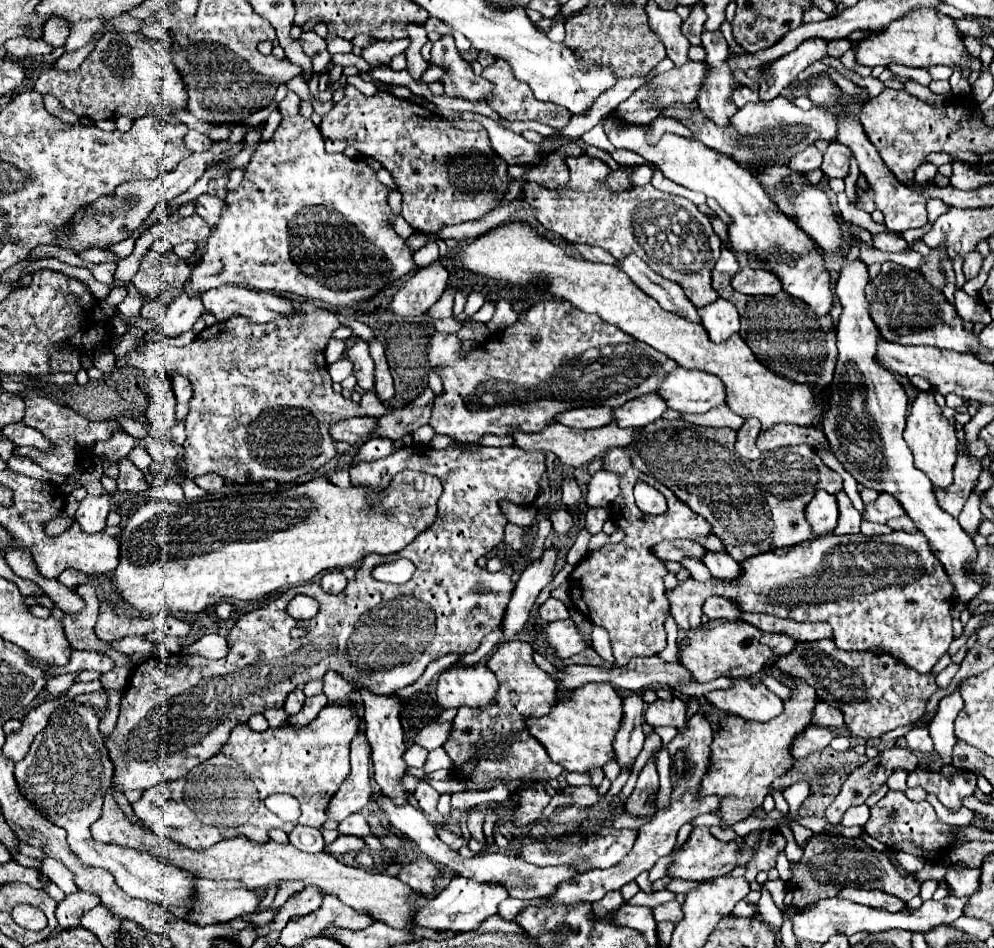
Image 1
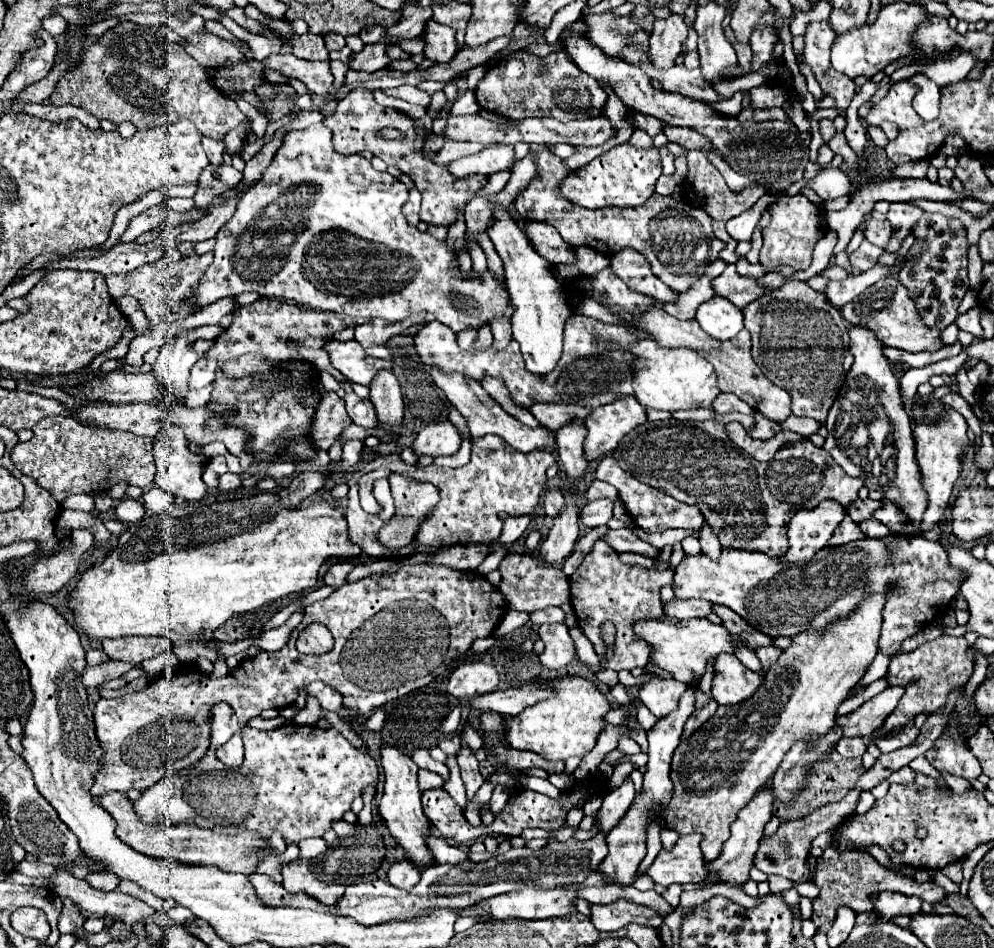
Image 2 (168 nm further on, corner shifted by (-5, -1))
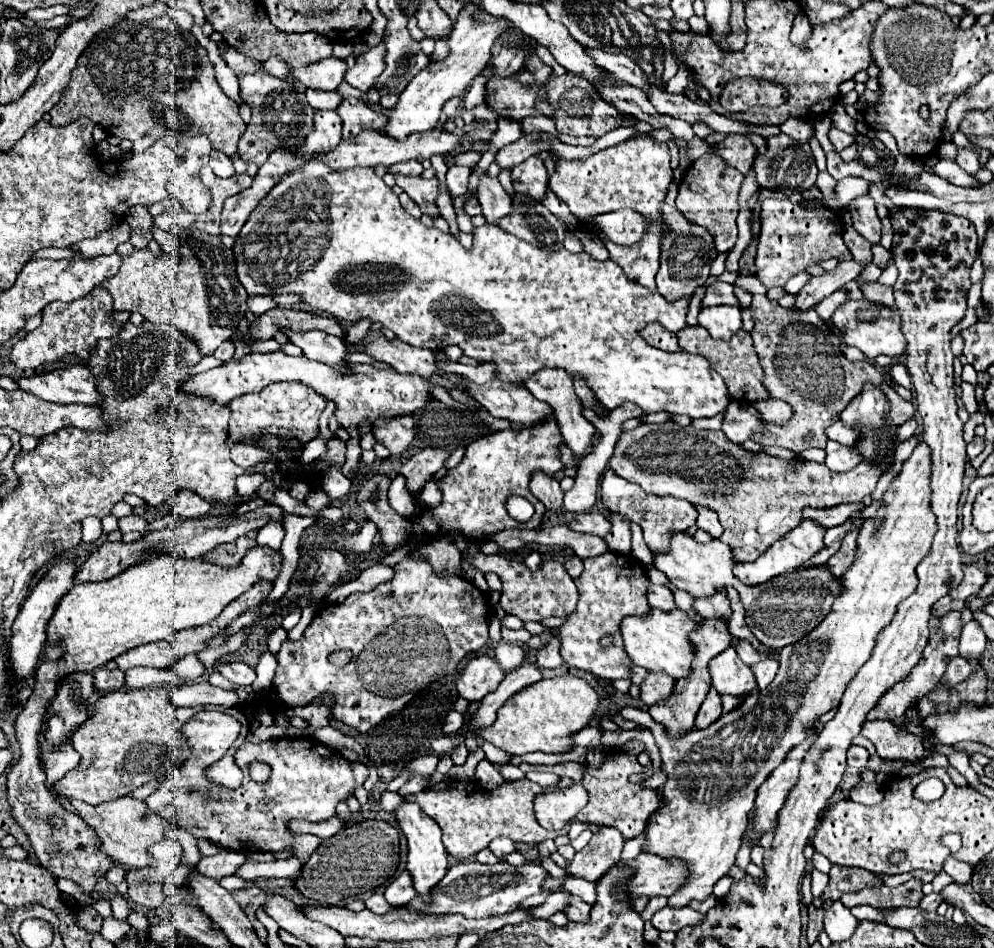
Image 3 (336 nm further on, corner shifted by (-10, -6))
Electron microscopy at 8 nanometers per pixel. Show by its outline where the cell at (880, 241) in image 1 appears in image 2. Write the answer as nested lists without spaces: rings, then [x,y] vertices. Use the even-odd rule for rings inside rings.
[[[871,219],[865,223],[865,239],[877,247],[887,247],[891,235],[893,235],[893,227],[889,225],[889,221]]]

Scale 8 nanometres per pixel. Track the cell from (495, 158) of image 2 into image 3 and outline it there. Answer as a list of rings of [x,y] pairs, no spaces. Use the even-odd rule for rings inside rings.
[[[452,166],[452,168],[448,168],[446,182],[448,182],[448,190],[450,190],[452,198],[466,194],[468,178],[470,178],[470,168],[466,168],[466,166]]]

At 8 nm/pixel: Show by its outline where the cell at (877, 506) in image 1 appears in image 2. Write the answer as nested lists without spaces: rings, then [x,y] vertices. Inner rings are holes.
[[[857,499],[853,505],[847,507],[847,513],[851,515],[853,521],[863,521],[863,519],[869,519],[873,517],[873,513],[881,507],[883,503],[881,501],[873,501],[873,499]]]

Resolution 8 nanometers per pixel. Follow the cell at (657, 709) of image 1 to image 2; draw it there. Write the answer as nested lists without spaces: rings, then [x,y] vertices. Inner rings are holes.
[[[655,677],[643,685],[643,689],[639,691],[639,699],[657,719],[663,719],[679,707],[679,699],[685,691],[687,685],[677,679]]]

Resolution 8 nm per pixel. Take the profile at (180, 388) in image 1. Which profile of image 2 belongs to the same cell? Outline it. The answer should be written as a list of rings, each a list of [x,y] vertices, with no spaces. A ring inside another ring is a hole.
[[[201,357],[193,369],[191,369],[191,375],[189,375],[189,387],[195,391],[195,389],[203,389],[207,385],[213,383],[213,377],[215,377],[215,367],[217,363],[213,359],[205,359]]]

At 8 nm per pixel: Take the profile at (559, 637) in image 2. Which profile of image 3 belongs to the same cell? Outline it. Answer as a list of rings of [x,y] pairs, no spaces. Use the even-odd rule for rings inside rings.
[[[554,636],[542,650],[536,652],[536,664],[540,668],[556,668],[562,664],[562,656],[558,654],[558,636]]]

